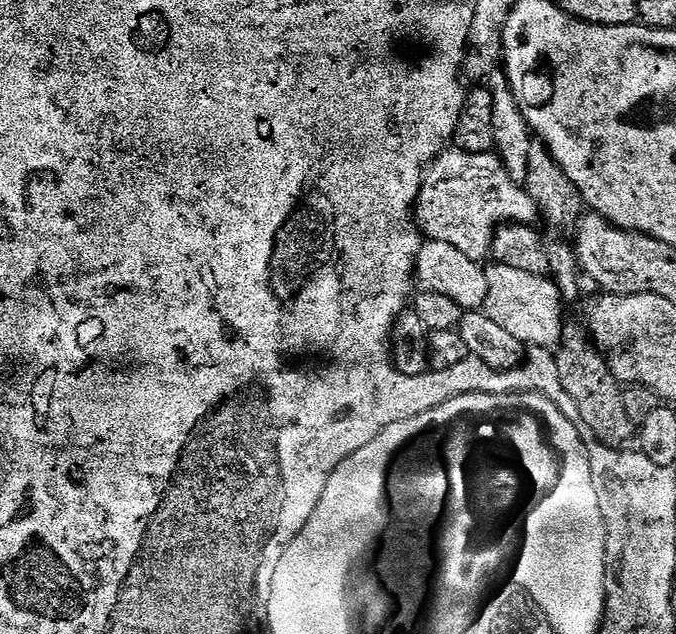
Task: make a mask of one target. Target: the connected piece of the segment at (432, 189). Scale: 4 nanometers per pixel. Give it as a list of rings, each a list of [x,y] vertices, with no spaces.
[[[446,150],[424,173],[414,219],[427,239],[450,242],[450,246],[462,250],[466,258],[484,262],[489,259],[492,239],[501,224],[535,225],[538,209],[532,195],[510,178],[495,151],[470,154]]]

